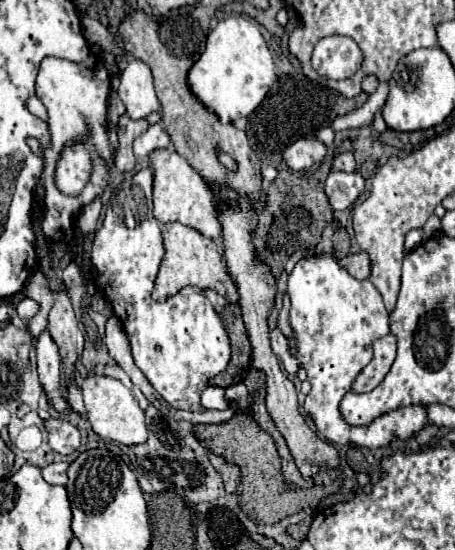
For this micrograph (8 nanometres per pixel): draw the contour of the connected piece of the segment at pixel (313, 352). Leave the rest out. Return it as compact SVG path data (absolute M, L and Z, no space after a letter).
M318 257L298 261L288 277L288 297L290 297L290 323L296 333L298 353L290 355L288 341L280 329L270 333L272 349L282 361L284 369L296 375L298 365L302 363L308 371L308 381L312 385L304 401L304 411L312 417L316 431L322 439L332 445L350 445L350 447L368 447L378 449L388 445L394 439L410 439L430 421L422 405L410 405L388 415L382 415L370 427L348 427L340 419L338 403L344 393L350 391L356 375L372 359L372 343L390 333L388 311L382 303L380 291L368 281L358 281L348 275L348 271L334 257Z

